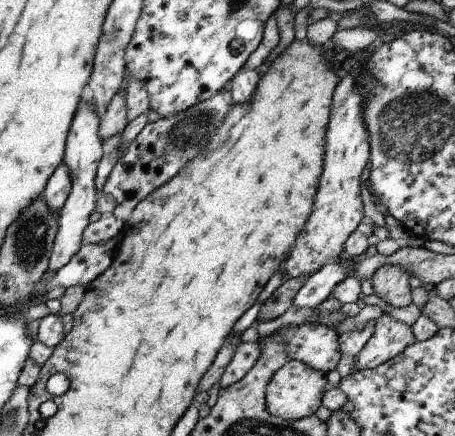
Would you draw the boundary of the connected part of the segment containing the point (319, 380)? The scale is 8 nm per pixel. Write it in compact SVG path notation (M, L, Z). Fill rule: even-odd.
M290 359L280 370L275 372L265 392L266 408L271 415L284 420L298 420L316 414L322 406L322 397L328 390L327 374L309 367L305 362Z

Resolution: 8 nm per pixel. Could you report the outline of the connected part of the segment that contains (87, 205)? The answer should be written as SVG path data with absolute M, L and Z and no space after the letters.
M82 100L69 128L63 164L67 166L72 186L70 194L59 212L59 227L49 258L47 272L58 272L80 250L84 229L90 223L88 218L95 210L98 194L96 192L97 188L94 187L94 177L96 176L98 162L105 153L105 147L98 134L99 117L92 108L92 102Z

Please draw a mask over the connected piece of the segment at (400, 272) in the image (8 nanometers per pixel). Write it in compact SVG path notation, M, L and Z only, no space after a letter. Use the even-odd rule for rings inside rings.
M398 265L381 266L371 278L373 300L385 301L385 306L398 308L412 303L409 274Z

